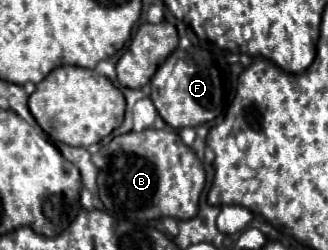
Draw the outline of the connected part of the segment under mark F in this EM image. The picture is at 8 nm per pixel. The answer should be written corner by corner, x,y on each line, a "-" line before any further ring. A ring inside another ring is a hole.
176,49
152,77
152,103
160,117
172,127
198,127
224,113
224,95
216,61
206,49

